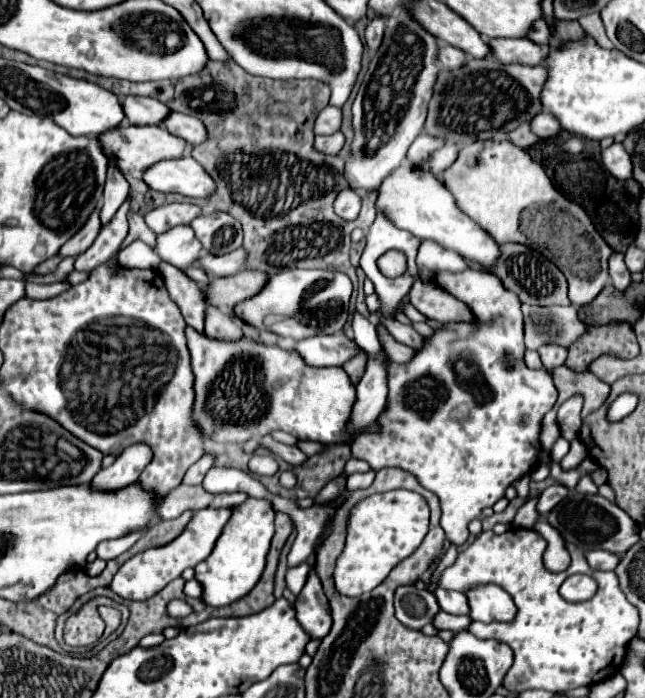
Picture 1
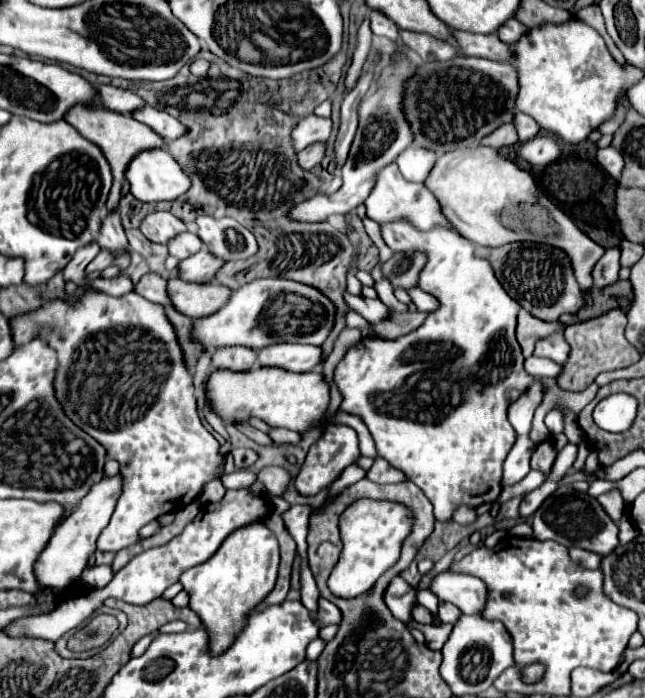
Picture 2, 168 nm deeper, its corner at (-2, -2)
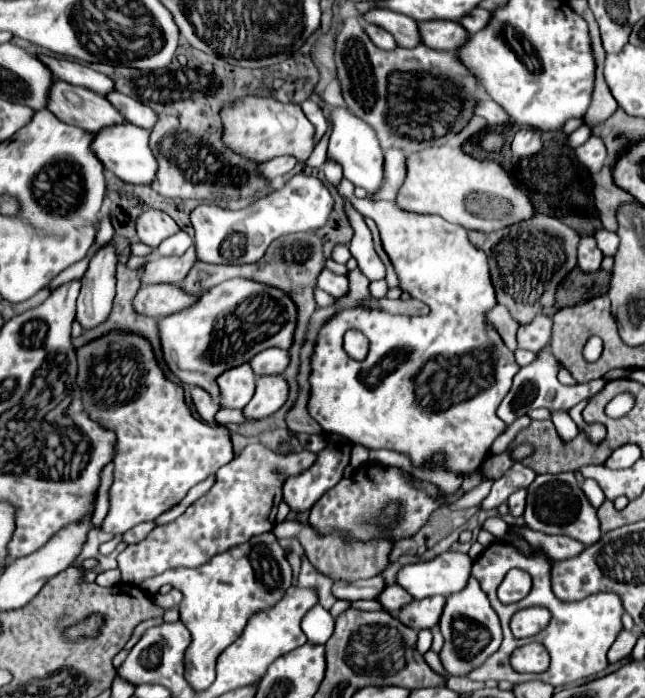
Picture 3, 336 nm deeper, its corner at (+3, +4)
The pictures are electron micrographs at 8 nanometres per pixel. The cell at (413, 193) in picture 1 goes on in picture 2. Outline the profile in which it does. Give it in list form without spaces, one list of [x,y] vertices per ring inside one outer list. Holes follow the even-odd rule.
[[[390,163],[378,173],[378,183],[370,197],[366,199],[368,217],[376,223],[396,223],[400,219],[410,221],[418,231],[428,231],[432,227],[450,227],[450,231],[456,231],[448,219],[444,219],[444,213],[440,211],[440,203],[436,203],[436,197],[428,193],[428,187],[424,183],[410,183],[400,175],[400,169],[396,163]]]

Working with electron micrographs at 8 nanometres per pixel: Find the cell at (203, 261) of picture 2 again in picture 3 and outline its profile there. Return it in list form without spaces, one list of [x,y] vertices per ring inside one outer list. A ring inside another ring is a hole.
[[[191,247],[183,257],[157,257],[139,269],[141,285],[155,283],[179,283],[195,263],[195,249]]]

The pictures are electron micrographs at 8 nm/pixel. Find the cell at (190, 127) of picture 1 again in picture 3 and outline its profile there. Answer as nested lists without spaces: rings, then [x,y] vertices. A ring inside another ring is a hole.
[[[111,91],[105,95],[105,99],[123,115],[123,119],[127,123],[135,123],[139,127],[145,127],[145,129],[151,129],[157,121],[155,117],[155,111],[151,111],[147,105],[143,105],[141,101],[135,101],[123,93],[117,93],[117,91]]]

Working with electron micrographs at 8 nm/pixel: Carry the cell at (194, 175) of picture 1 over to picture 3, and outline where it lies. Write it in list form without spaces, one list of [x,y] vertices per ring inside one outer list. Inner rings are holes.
[[[131,123],[123,125],[109,125],[107,129],[101,129],[95,133],[91,151],[97,155],[97,159],[103,163],[105,169],[113,171],[121,181],[133,183],[133,185],[151,185],[157,173],[157,161],[149,149],[149,131],[141,129]]]

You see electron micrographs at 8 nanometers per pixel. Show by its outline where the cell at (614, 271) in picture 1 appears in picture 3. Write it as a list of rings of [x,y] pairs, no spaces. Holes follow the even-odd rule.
[[[581,237],[577,245],[577,267],[581,271],[597,271],[601,265],[603,253],[597,249],[593,237]]]

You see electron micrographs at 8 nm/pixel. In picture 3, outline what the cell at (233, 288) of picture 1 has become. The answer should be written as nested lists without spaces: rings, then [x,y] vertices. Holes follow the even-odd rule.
[[[145,285],[133,297],[133,311],[147,317],[165,317],[165,315],[177,313],[179,309],[189,307],[191,303],[195,303],[195,295],[181,291],[177,285]]]

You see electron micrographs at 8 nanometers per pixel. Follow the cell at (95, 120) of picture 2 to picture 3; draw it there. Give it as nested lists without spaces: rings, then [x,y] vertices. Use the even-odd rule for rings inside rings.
[[[55,79],[51,83],[51,97],[47,97],[47,109],[55,113],[55,117],[59,117],[61,121],[93,133],[103,129],[105,125],[117,125],[125,121],[105,97],[93,93],[91,89],[69,85],[61,79]],[[67,93],[75,93],[81,103],[71,103],[67,99]]]

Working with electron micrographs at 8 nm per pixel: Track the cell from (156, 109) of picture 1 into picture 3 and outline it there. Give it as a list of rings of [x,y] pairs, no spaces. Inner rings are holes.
[[[39,55],[39,59],[43,63],[47,63],[47,69],[51,69],[53,77],[63,79],[71,85],[81,85],[87,87],[99,95],[107,95],[109,91],[113,91],[113,81],[107,75],[101,75],[97,71],[93,71],[87,65],[75,63],[75,61],[67,61],[67,59],[57,59],[57,57],[47,57],[47,55]]]

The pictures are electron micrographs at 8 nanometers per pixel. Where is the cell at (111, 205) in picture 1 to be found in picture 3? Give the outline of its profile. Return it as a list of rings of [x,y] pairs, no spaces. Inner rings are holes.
[[[111,245],[101,247],[91,257],[89,269],[81,277],[75,315],[83,331],[101,325],[109,317],[111,301],[115,297],[115,267],[117,255]]]

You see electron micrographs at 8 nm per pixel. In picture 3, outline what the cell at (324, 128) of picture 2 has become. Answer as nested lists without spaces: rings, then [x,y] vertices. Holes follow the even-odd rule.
[[[241,97],[227,101],[221,107],[221,125],[223,143],[231,151],[255,163],[269,161],[277,155],[293,155],[299,163],[303,163],[313,151],[313,125],[303,115],[301,107],[293,103],[279,103],[263,97]]]

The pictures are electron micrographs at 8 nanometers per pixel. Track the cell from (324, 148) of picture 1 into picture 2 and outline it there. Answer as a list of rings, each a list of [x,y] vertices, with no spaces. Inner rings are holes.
[[[312,143],[298,153],[298,163],[304,169],[312,169],[324,159],[324,155],[326,155],[326,143]]]

